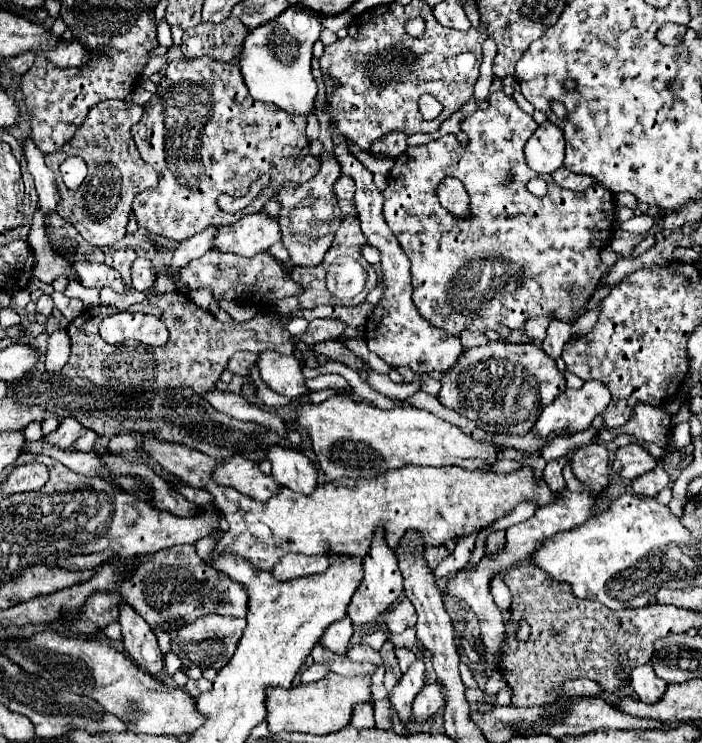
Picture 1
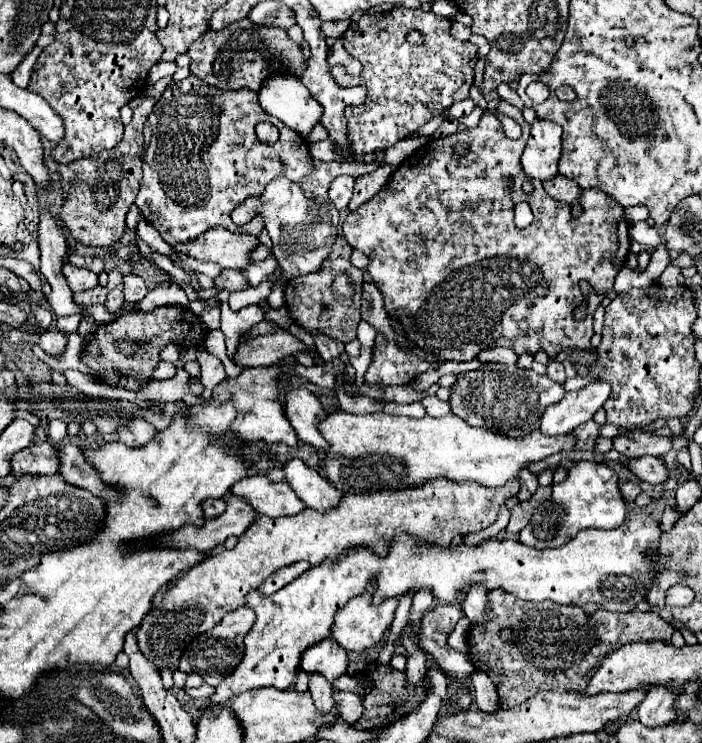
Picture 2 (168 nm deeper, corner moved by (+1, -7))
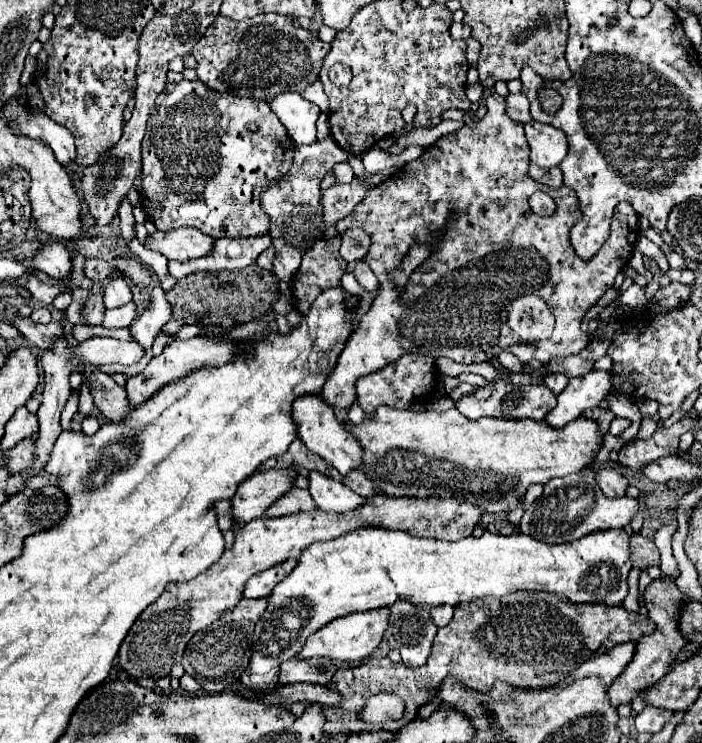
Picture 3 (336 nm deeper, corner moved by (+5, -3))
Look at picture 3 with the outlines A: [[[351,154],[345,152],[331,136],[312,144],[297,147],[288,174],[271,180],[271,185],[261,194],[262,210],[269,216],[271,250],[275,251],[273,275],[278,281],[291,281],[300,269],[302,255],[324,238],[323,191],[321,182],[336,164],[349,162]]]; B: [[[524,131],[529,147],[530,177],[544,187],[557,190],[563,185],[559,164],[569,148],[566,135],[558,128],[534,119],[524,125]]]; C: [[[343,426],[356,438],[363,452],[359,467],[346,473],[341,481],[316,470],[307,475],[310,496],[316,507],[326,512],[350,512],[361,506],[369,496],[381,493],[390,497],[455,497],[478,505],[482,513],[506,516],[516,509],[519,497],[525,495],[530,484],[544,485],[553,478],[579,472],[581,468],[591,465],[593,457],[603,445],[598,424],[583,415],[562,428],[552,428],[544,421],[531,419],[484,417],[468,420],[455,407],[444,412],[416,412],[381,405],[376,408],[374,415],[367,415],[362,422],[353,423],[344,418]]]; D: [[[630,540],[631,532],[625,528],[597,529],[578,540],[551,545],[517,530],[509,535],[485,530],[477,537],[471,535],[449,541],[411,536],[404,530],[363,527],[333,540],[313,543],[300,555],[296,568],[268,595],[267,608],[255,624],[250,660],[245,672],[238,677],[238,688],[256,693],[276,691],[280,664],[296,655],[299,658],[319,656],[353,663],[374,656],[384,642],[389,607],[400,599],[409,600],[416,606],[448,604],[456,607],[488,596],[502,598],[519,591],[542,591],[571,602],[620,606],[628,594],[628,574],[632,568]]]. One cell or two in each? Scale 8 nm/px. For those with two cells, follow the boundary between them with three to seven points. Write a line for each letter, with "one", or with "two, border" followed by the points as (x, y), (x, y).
A: one
B: two, border (531, 165), (535, 164), (542, 168), (558, 167)
C: two, border (341, 480), (352, 490), (364, 499)
D: two, border (388, 607), (355, 611), (332, 619), (316, 629), (305, 640), (297, 654)

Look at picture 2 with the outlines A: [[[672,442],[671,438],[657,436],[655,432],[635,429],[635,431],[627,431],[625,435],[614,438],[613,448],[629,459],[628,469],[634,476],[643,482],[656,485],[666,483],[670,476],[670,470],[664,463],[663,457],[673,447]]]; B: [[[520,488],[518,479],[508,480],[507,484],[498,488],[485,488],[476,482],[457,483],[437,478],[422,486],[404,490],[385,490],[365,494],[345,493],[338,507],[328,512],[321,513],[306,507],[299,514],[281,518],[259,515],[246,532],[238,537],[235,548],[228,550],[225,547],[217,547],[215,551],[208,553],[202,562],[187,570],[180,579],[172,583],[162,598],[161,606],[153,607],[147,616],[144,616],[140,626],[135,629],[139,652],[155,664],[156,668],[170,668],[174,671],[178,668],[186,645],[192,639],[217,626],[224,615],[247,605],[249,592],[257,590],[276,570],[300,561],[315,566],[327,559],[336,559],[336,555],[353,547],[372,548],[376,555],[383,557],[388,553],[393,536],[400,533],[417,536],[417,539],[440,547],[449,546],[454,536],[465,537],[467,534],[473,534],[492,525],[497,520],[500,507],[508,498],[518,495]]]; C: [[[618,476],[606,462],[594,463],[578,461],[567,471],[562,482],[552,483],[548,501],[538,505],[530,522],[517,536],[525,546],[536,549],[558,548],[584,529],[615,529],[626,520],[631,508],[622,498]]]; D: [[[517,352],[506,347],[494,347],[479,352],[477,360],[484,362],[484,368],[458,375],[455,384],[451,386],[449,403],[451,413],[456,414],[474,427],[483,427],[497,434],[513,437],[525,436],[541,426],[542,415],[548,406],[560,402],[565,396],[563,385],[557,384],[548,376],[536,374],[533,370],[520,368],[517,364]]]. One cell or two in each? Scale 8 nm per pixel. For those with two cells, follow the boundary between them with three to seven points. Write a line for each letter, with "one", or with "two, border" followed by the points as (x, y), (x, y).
A: two, border (662, 457), (644, 455), (629, 459)
B: one
C: one
D: two, border (485, 363), (501, 362), (516, 364)

